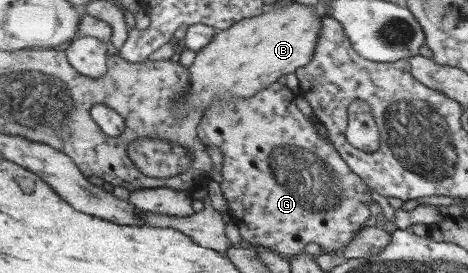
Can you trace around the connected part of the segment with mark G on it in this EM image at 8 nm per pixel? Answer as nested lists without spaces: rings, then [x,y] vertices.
[[[283,81],[272,84],[269,88],[258,92],[251,98],[224,100],[218,97],[216,102],[203,115],[198,132],[207,148],[217,145],[224,154],[224,167],[223,171],[221,171],[223,172],[224,182],[220,184],[220,188],[232,212],[233,220],[237,223],[239,236],[242,240],[257,248],[264,247],[270,251],[291,255],[292,257],[304,254],[305,246],[313,242],[319,245],[323,252],[332,255],[337,250],[344,250],[345,247],[353,242],[353,238],[357,238],[357,231],[373,222],[373,218],[371,217],[371,204],[374,203],[373,196],[370,194],[371,188],[363,181],[363,178],[353,172],[353,169],[348,165],[348,161],[341,156],[341,153],[334,147],[333,143],[327,141],[327,139],[323,139],[319,135],[319,132],[313,126],[314,120],[305,116],[297,108],[295,98],[297,98],[297,94],[289,90]]]

